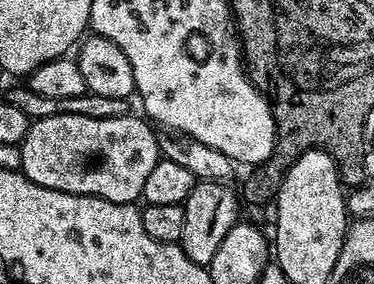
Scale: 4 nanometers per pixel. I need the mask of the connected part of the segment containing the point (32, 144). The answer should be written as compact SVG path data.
M55 114L35 119L29 125L26 136L18 147L19 169L27 178L34 180L34 184L42 188L54 188L67 194L85 194L111 202L135 203L143 195L146 176L150 176L150 171L154 169L154 164L160 161L162 155L158 134L155 134L157 131L143 117L140 117L141 119L132 117L91 118L73 114Z

